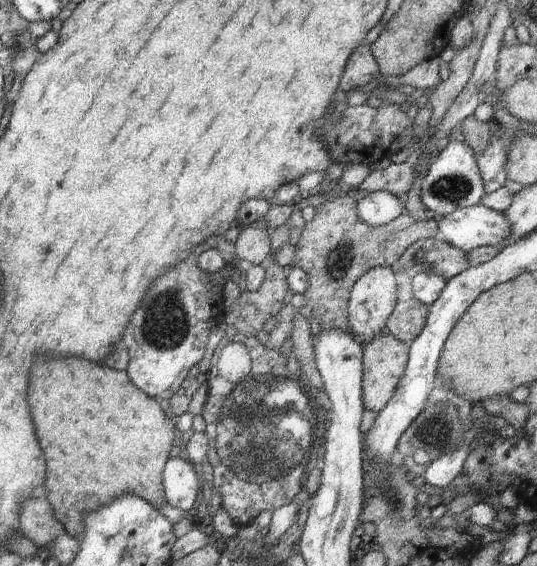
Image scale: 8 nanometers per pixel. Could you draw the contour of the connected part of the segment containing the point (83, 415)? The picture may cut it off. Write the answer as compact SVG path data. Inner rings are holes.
M37 359L31 371L29 405L39 445L47 457L46 480L40 496L52 505L55 519L67 534L80 539L84 515L123 494L135 494L157 509L167 502L162 473L171 457L175 421L161 409L159 400L133 385L127 372L79 359Z

